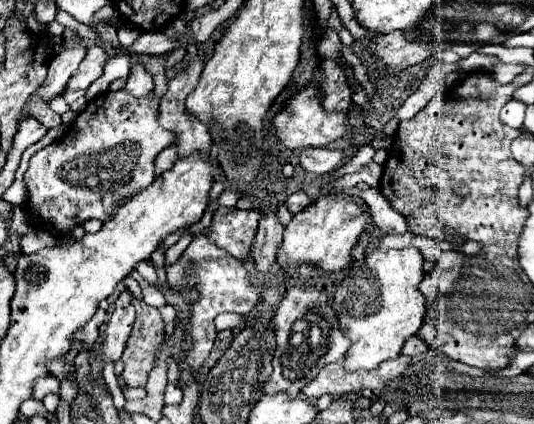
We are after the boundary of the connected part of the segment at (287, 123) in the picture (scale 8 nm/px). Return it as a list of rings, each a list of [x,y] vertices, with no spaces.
[[[308,85],[306,89],[298,91],[288,101],[288,105],[274,117],[276,135],[288,149],[302,151],[306,147],[324,147],[346,133],[346,125],[344,125],[346,115],[344,113],[326,113],[322,107],[322,97],[324,97],[324,93],[320,89],[316,89],[316,85]]]

